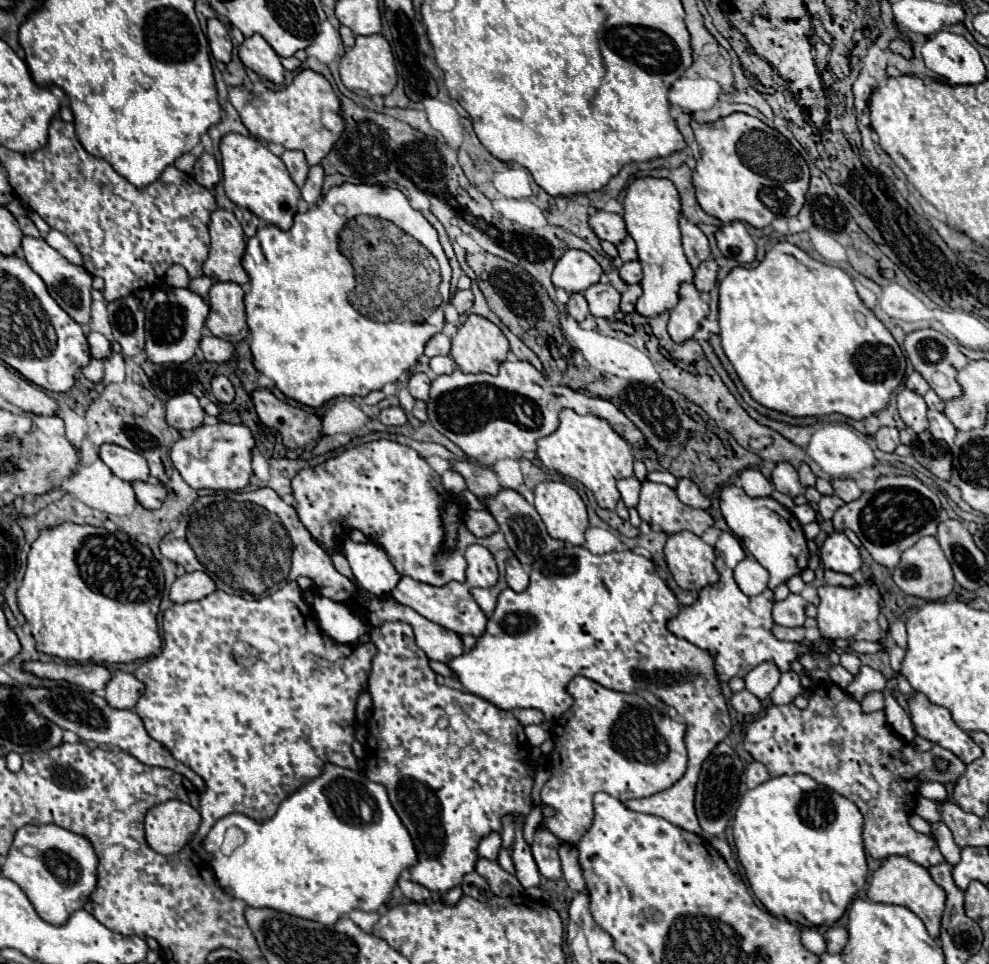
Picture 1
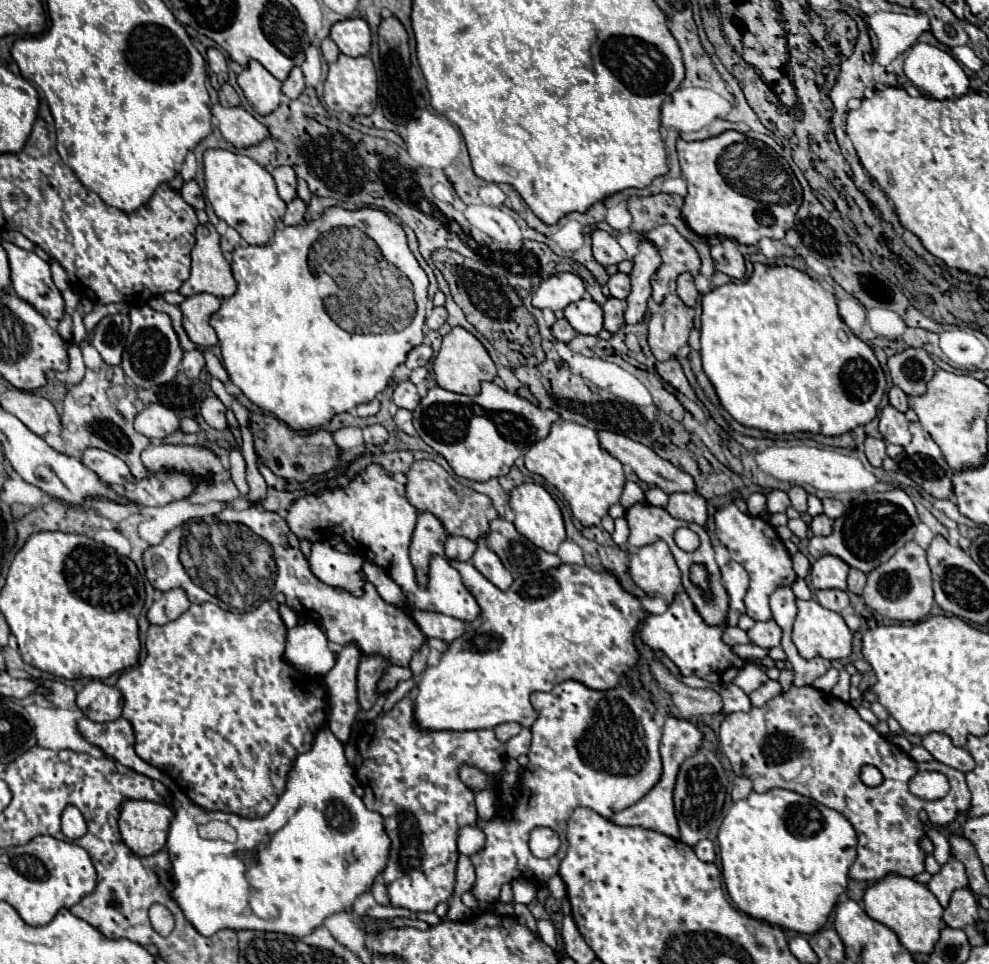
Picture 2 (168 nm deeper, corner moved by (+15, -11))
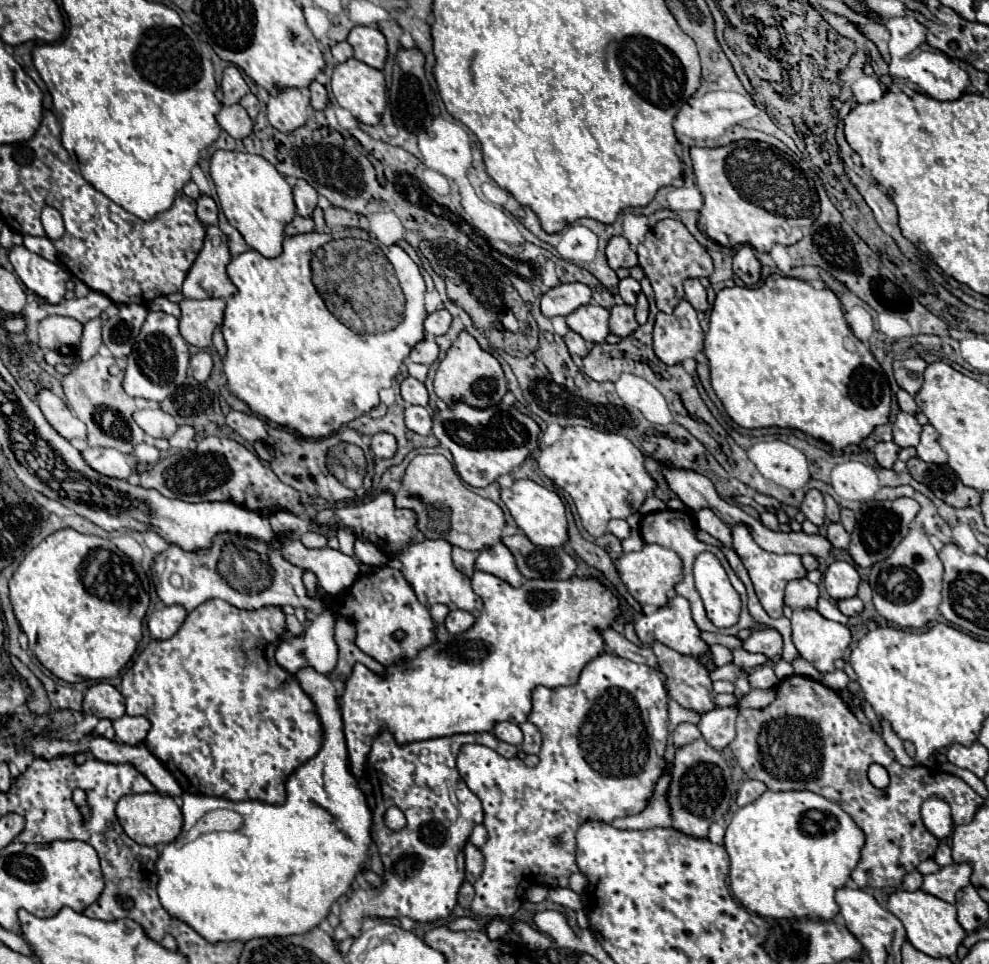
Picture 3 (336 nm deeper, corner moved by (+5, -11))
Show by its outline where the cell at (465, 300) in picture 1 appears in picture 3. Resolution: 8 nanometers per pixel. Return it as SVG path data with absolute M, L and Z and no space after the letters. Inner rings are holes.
M445 308L433 312L433 314L429 314L429 316L425 318L425 330L427 330L429 334L433 334L433 336L445 334L445 332L449 330L449 326L451 326L451 314L449 314Z

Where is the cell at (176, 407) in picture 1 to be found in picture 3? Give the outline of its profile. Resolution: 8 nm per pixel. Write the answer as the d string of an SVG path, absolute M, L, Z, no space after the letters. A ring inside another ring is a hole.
M161 408L137 410L133 414L133 420L153 438L171 438L177 430L175 418L169 412L163 412Z

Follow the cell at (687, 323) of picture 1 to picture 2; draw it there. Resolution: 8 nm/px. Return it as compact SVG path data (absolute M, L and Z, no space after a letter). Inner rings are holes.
M677 294L665 296L659 312L649 318L649 348L657 360L669 360L687 344L693 318Z

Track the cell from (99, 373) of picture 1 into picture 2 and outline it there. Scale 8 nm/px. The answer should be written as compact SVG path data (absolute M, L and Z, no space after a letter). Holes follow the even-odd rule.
M69 344L67 350L69 350L69 368L65 372L55 372L55 378L65 384L77 384L85 374L83 356L81 356L81 350L77 344Z

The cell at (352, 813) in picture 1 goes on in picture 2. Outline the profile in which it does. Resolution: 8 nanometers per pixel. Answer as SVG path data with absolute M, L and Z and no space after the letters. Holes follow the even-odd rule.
M329 728L325 730L319 730L317 732L317 738L313 740L313 746L309 752L305 754L299 754L289 776L287 776L287 790L285 794L279 798L277 806L263 818L243 818L243 816L237 816L237 814L227 814L227 812L207 812L203 810L201 806L197 806L195 802L191 802L185 794L175 794L175 800L173 800L173 820L171 820L171 830L169 830L169 836L167 836L167 854L169 854L169 862L171 862L171 874L173 874L173 890L169 892L171 898L177 902L177 906L183 910L185 918L195 926L195 930L203 936L213 936L215 932L219 930L263 930L263 932L281 932L281 934L291 934L291 936L305 936L309 934L313 928L321 926L323 920L331 914L337 914L337 912L349 912L355 898L361 896L363 892L367 892L375 880L375 876L385 868L385 862L387 862L387 856L389 856L389 838L385 834L385 828L383 828L383 822L381 822L381 816L377 812L371 812L365 808L363 800L353 792L353 786L355 786L355 776L353 776L353 768L347 764L345 760L345 746L333 736L333 732ZM209 820L221 820L221 822L227 822L231 824L235 830L237 830L237 840L231 844L231 842L225 842L225 840L203 840L199 834L197 834L197 824L203 824L203 822L209 822Z

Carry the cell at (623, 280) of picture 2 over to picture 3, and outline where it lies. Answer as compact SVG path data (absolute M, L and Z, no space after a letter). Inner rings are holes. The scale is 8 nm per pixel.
M629 276L629 278L623 278L619 282L619 296L625 300L625 304L635 304L639 292L641 292L641 286L635 278Z

